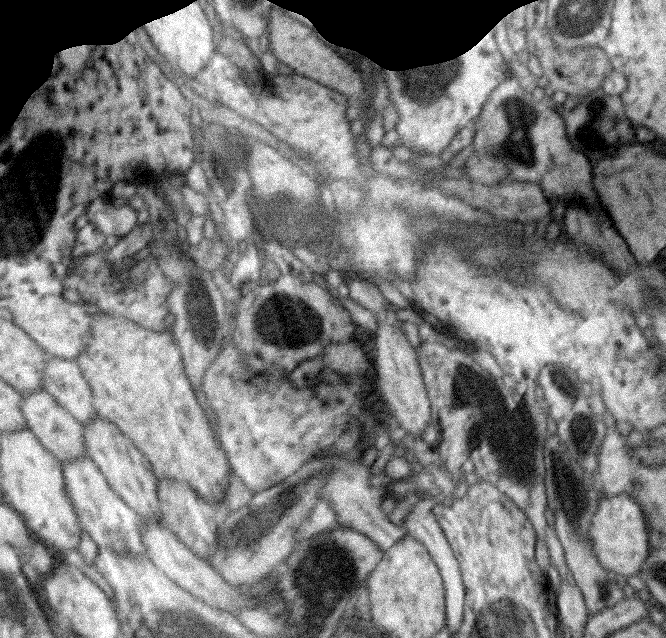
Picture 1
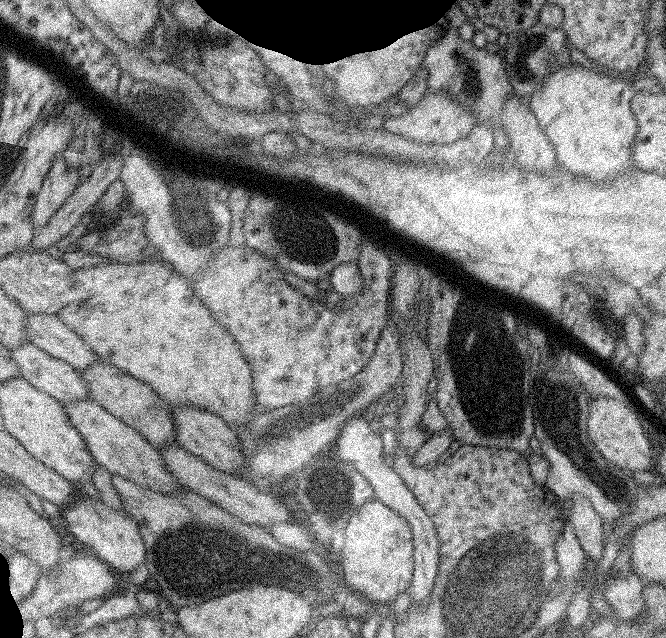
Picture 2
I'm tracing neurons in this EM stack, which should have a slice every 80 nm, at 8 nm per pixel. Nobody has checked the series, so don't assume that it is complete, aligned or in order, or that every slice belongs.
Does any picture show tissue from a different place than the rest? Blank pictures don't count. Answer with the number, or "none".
none

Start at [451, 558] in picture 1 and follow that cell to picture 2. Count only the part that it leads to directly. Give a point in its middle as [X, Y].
[359, 447]

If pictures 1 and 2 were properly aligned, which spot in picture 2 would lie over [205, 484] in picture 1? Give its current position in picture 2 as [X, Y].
[215, 394]

